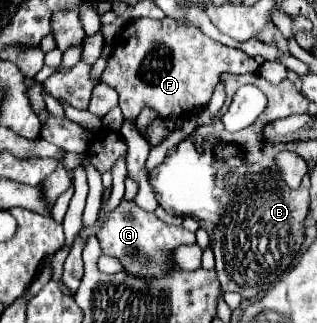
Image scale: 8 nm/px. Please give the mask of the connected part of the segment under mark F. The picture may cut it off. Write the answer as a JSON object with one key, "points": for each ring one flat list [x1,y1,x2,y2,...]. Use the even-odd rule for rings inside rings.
{"points":[[140,17,130,21,122,33,114,39,112,55,108,57,108,65,102,73,102,83,110,85,112,89,118,91,120,95,120,109,126,119,136,119,136,115,148,105,156,109,160,115,192,115,198,107,206,107,214,87,220,81,220,75,226,71,236,71,236,73,256,73,256,61,248,57,240,49,230,49,222,43,212,41,206,37,198,27,188,25,188,23,176,23,174,19,166,17,162,21,150,19,150,17]]}

